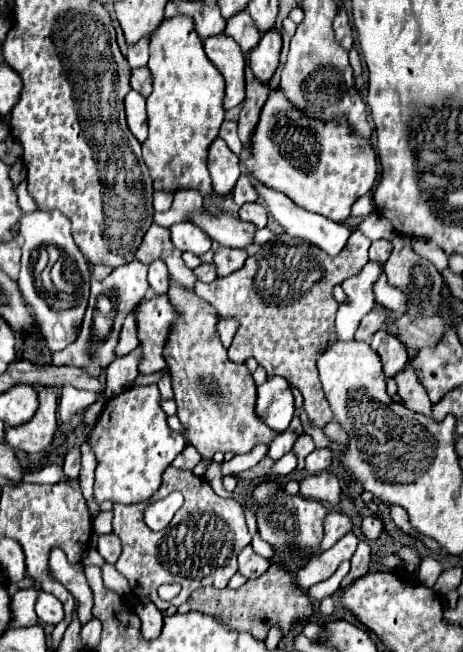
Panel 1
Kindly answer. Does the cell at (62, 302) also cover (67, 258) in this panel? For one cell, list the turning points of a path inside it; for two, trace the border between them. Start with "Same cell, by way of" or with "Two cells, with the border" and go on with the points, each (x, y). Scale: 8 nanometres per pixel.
Same cell, by way of (71, 299)

